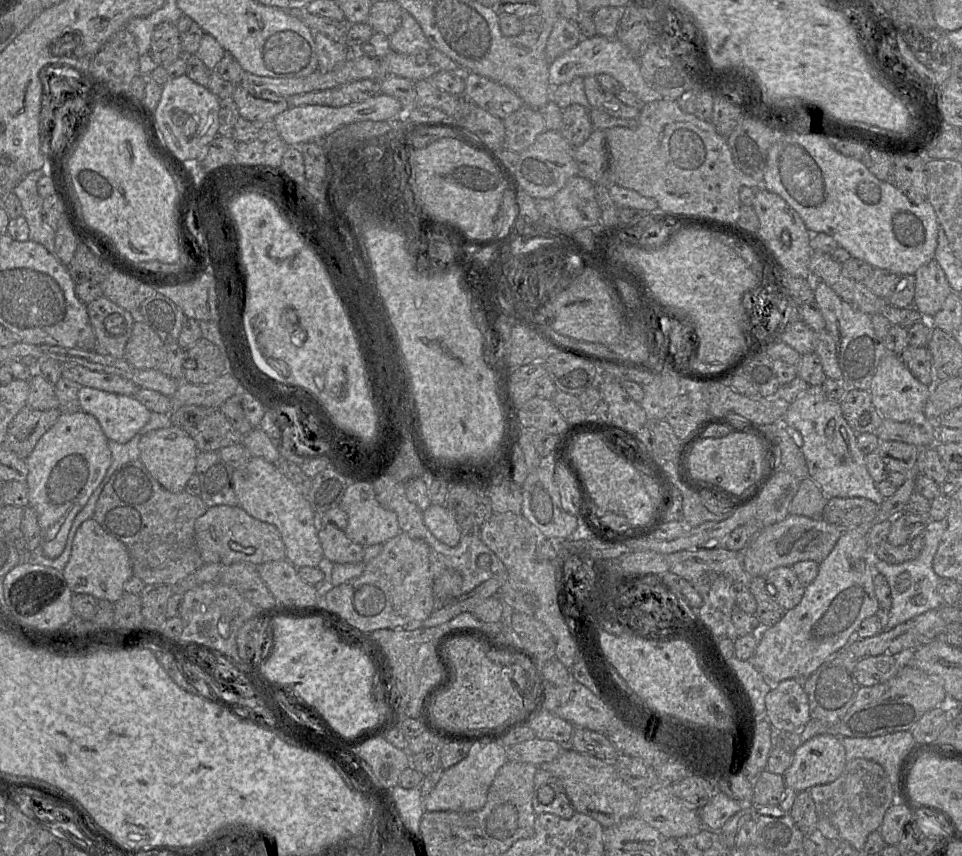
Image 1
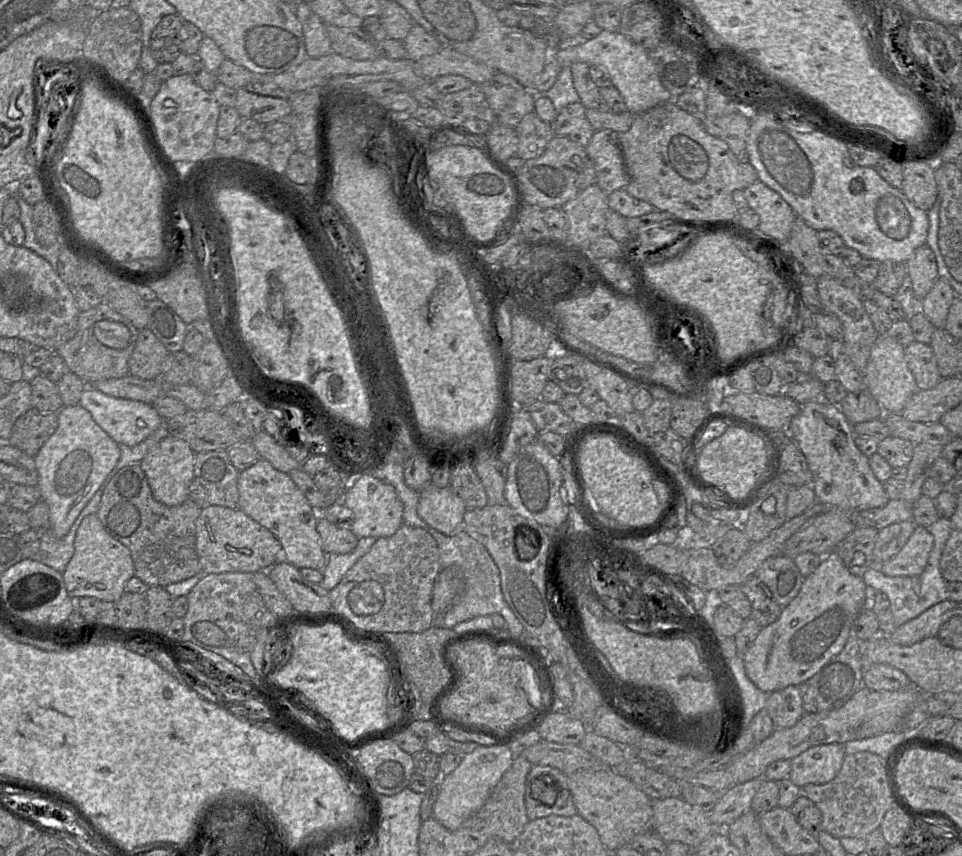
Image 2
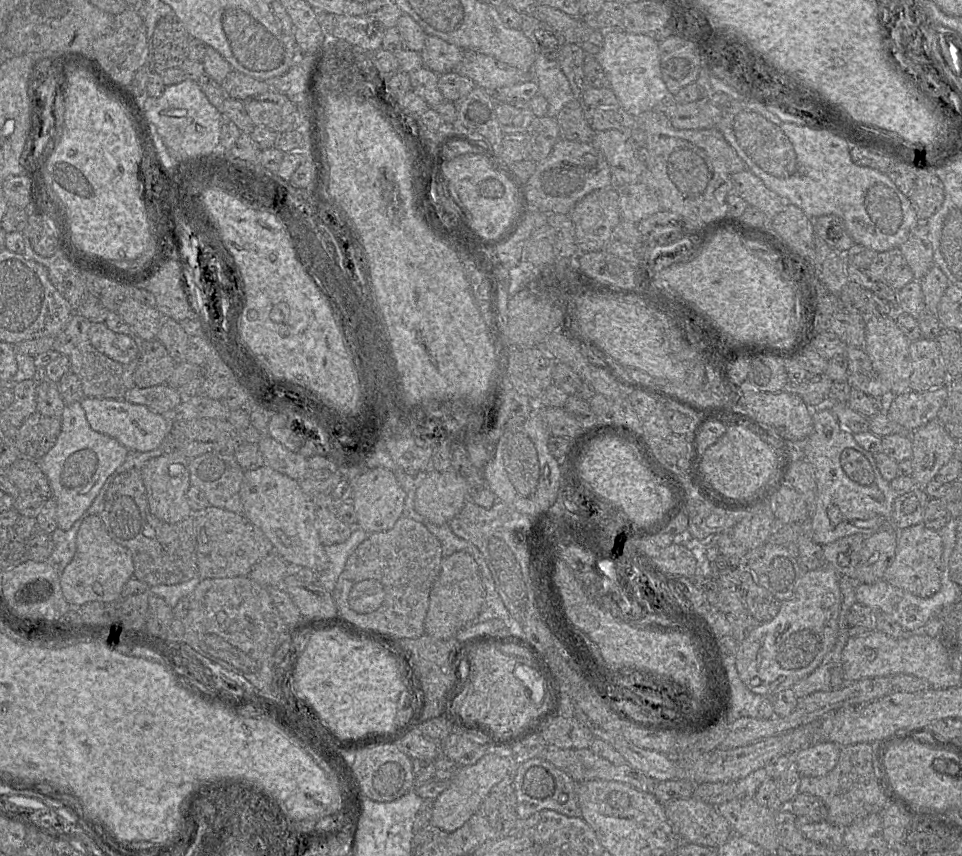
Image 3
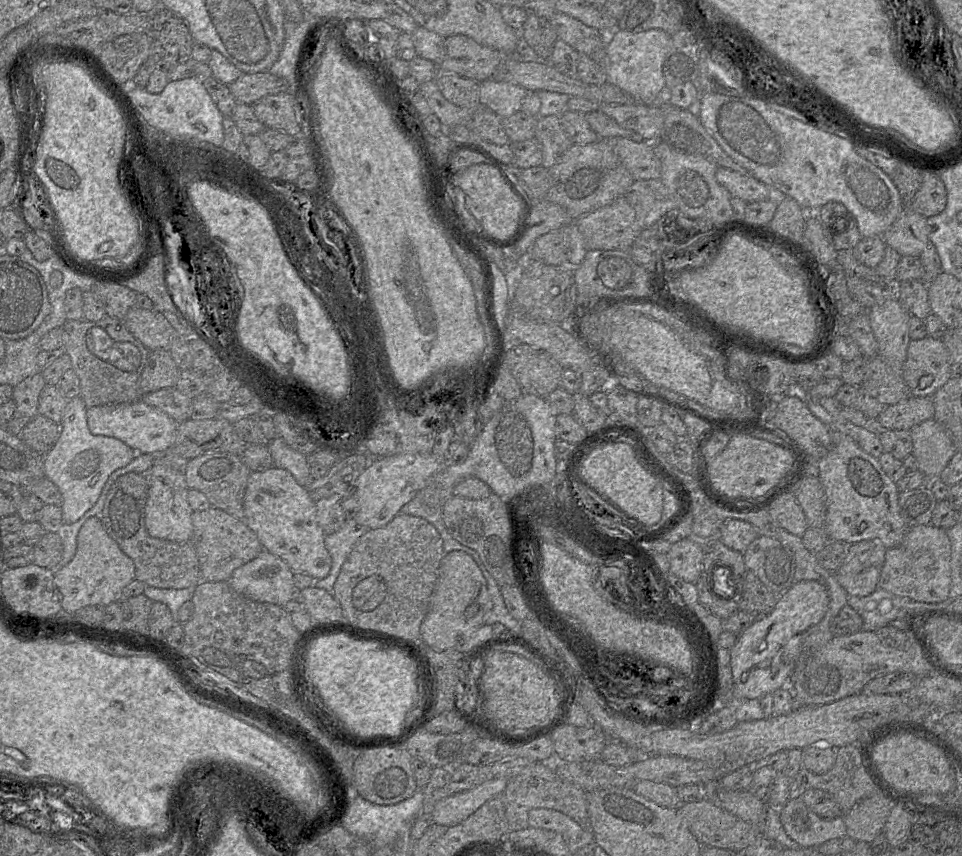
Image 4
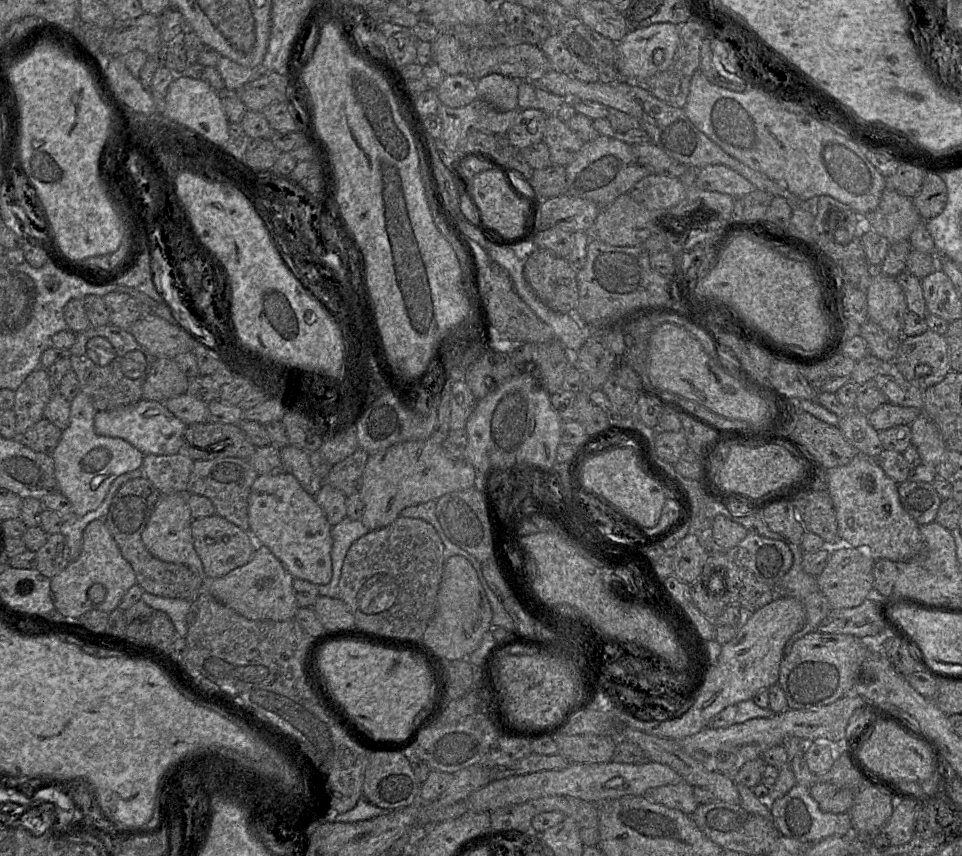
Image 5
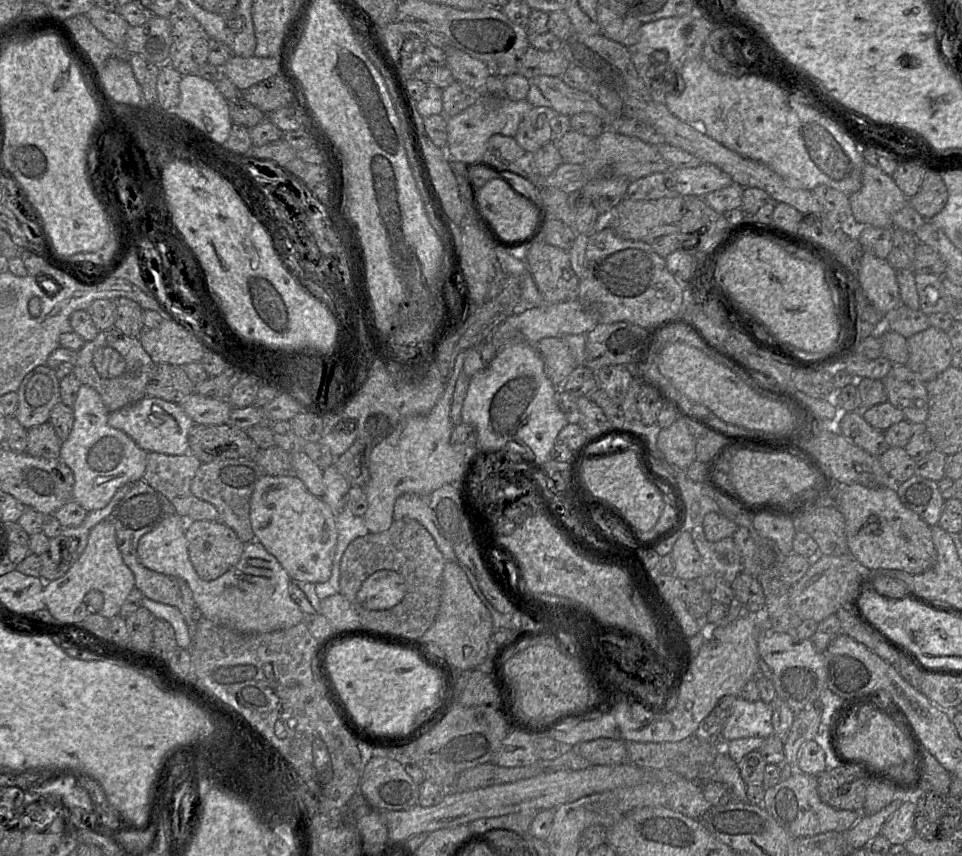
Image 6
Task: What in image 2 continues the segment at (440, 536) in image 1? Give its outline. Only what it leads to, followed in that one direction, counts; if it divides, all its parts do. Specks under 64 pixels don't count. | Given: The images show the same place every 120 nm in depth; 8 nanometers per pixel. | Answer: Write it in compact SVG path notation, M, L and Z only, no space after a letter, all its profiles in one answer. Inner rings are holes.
M429 483L420 491L418 515L432 528L446 536L453 536L462 529L467 507L450 488L440 488Z

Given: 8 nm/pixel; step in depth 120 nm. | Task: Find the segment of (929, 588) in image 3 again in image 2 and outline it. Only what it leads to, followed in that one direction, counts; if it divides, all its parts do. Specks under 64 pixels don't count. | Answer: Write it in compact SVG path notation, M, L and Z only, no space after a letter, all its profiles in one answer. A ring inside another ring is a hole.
M917 525L902 549L879 569L889 577L919 576L927 565L933 544L934 538L928 529Z

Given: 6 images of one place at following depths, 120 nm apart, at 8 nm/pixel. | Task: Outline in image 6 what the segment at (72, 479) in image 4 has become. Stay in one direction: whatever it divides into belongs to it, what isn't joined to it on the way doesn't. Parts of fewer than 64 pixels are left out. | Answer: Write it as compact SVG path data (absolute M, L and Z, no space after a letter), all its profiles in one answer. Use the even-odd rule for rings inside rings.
M81 384L72 409L74 424L68 438L62 442L60 450L61 461L70 468L74 476L72 500L87 512L102 509L121 486L128 486L143 479L148 452L140 448L127 434L108 424L108 410L98 392L91 386Z

